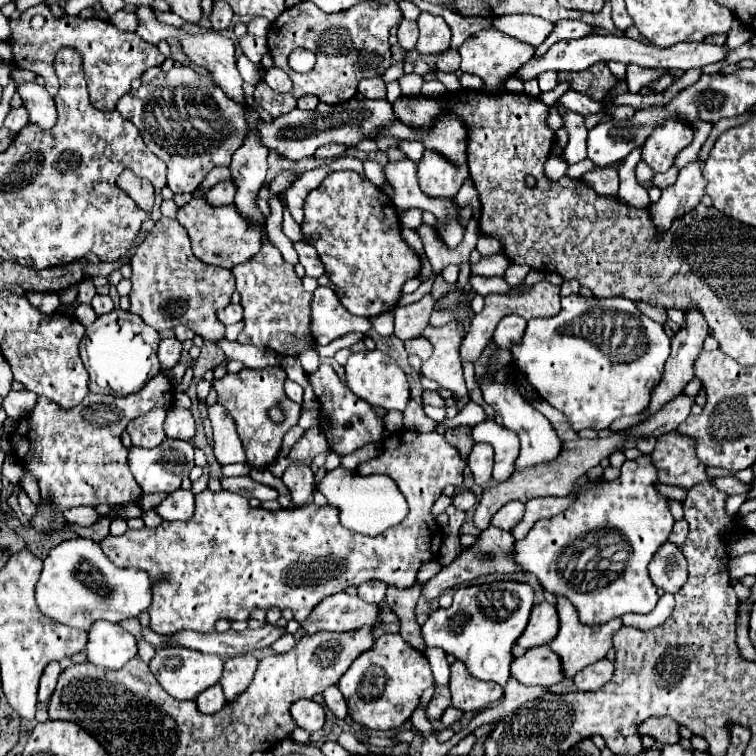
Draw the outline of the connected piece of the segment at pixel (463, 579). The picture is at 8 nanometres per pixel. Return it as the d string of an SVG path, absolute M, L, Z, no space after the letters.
M490 525L488 529L484 529L478 537L478 541L464 549L458 559L454 559L448 567L444 567L436 577L432 577L424 589L422 589L422 595L428 597L428 599L436 599L440 597L440 593L444 593L446 589L454 589L458 585L464 585L464 583L470 583L472 579L480 577L480 575L490 575L490 573L524 573L524 569L514 563L512 555L514 555L514 543L516 539L512 537L512 533L508 531L502 531L502 529L496 529L494 525Z

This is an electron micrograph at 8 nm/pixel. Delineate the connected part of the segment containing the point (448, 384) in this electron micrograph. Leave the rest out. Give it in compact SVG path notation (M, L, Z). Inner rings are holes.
M450 321L444 327L426 327L422 333L432 345L434 353L428 359L428 363L422 365L422 375L434 379L440 387L452 391L452 397L458 401L456 407L462 409L468 401L468 389L462 377L462 363L460 363L460 343L464 339L464 329L460 323Z

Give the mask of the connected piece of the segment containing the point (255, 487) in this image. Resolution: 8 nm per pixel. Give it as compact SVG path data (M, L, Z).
M248 475L246 477L222 477L220 483L222 483L222 489L232 491L232 493L240 493L240 495L244 495L248 499L250 497L256 497L260 501L278 499L278 491L276 489L272 489L268 485L262 485L262 483L256 483Z

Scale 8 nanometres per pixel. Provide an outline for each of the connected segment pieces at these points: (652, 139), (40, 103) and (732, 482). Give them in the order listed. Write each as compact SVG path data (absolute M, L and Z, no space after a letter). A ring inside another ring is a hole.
M668 119L664 125L658 125L654 127L654 131L648 135L648 139L644 141L644 147L642 147L642 159L652 167L654 173L664 173L668 171L672 165L674 165L674 159L676 155L688 147L692 143L692 127L684 121L678 121L678 119Z
M26 81L24 85L20 85L18 93L24 101L24 107L28 109L30 123L36 123L44 131L56 125L56 105L46 87L38 85L36 81Z
M724 477L724 479L714 479L716 481L716 487L718 489L724 489L724 493L728 495L736 495L736 493L744 493L750 489L750 485L738 481L736 477Z

